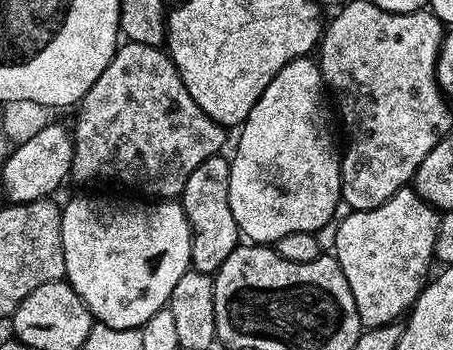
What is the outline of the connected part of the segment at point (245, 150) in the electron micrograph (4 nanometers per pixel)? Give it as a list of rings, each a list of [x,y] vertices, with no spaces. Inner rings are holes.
[[[311,58],[294,60],[285,66],[281,66],[281,70],[273,78],[273,82],[269,82],[269,86],[265,86],[265,94],[261,94],[261,98],[257,98],[257,106],[253,106],[253,110],[243,121],[241,125],[243,133],[239,136],[239,145],[235,148],[235,156],[230,157],[229,206],[233,210],[233,218],[239,223],[240,233],[248,241],[271,246],[274,245],[276,240],[285,238],[285,234],[297,234],[298,232],[316,233],[321,226],[325,226],[325,222],[329,222],[336,215],[335,207],[340,207],[341,204],[341,174],[339,173],[341,156],[337,148],[335,152],[335,140],[331,137],[330,126],[327,125],[327,112],[323,109],[323,92],[325,96],[323,75],[319,72],[318,63]]]

